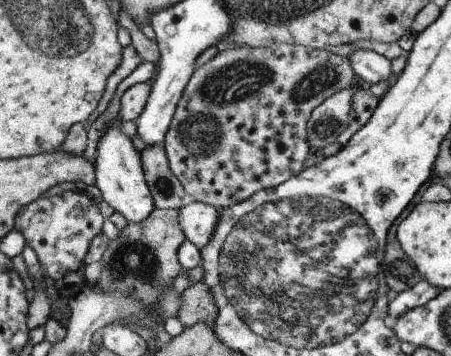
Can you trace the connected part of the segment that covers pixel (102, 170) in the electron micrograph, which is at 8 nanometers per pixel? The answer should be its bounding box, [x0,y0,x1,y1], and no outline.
[93,117,154,223]

